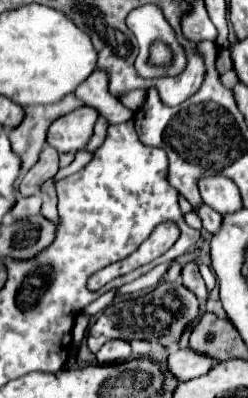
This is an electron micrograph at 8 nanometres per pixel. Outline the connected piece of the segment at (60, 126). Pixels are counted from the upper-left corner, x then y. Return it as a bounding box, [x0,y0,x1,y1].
[47,106,99,152]

